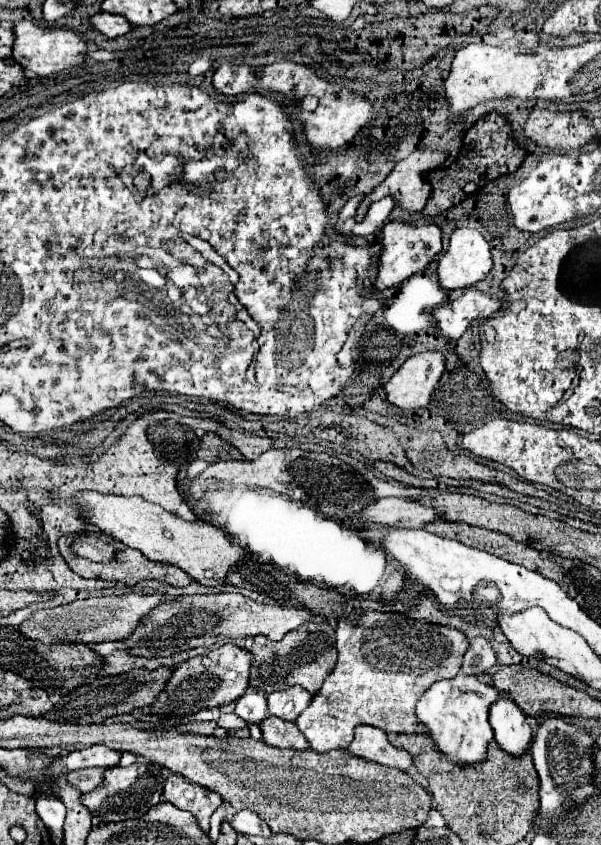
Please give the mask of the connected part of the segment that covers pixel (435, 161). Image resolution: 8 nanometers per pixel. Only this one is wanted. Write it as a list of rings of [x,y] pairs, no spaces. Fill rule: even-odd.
[[[417,148],[419,152],[413,152],[413,154],[409,154],[407,158],[403,158],[401,162],[397,162],[395,164],[395,168],[393,168],[393,172],[379,184],[379,188],[375,188],[371,194],[367,194],[365,196],[365,200],[361,202],[361,206],[359,206],[359,216],[355,216],[355,220],[363,220],[363,216],[365,216],[365,212],[367,212],[367,208],[369,208],[369,204],[371,202],[375,202],[375,200],[381,200],[383,196],[393,196],[395,198],[395,202],[399,204],[399,206],[403,206],[403,208],[407,208],[409,212],[415,212],[415,210],[423,210],[425,208],[425,204],[427,204],[427,200],[429,200],[429,194],[431,194],[431,186],[429,186],[429,182],[427,182],[427,172],[429,170],[433,170],[433,168],[437,168],[443,160],[445,160],[445,152],[441,150],[435,150],[435,148]]]

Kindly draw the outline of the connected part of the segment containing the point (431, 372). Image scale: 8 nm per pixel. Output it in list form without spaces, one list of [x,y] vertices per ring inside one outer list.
[[[423,350],[409,356],[385,384],[387,402],[411,410],[425,408],[445,370],[445,358],[437,350]]]

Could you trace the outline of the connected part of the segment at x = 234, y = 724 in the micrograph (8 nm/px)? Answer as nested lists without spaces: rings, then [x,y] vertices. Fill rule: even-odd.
[[[235,712],[231,714],[221,714],[217,718],[217,724],[225,730],[237,730],[237,728],[243,728],[243,720],[239,720],[239,716],[235,716]]]

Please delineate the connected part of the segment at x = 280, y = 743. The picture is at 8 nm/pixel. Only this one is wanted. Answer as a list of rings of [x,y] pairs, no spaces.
[[[267,716],[267,720],[263,720],[263,724],[259,724],[259,728],[263,732],[263,740],[271,746],[297,748],[297,750],[309,748],[305,736],[295,726],[295,722],[279,720],[277,716]]]

